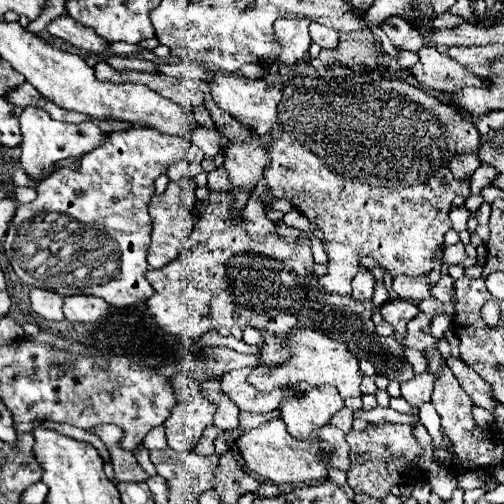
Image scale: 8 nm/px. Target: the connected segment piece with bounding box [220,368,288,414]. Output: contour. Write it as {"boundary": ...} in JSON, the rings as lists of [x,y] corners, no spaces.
{"boundary":[[[238,368],[232,372],[226,372],[222,376],[222,386],[220,390],[240,408],[240,410],[248,410],[254,414],[266,414],[272,412],[276,408],[280,408],[280,402],[284,400],[284,394],[288,394],[288,388],[276,388],[268,394],[262,394],[258,390],[252,388],[252,384],[248,382],[252,368]]]}

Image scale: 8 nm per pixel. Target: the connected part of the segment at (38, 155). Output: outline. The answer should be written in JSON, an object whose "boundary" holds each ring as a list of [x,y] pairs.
{"boundary":[[[26,106],[20,116],[20,130],[22,130],[22,156],[20,166],[32,176],[40,178],[40,172],[54,164],[56,160],[78,156],[82,152],[90,152],[96,146],[102,146],[108,138],[106,132],[102,132],[96,124],[68,124],[60,120],[52,120],[52,116],[46,110],[40,110],[36,106]]]}

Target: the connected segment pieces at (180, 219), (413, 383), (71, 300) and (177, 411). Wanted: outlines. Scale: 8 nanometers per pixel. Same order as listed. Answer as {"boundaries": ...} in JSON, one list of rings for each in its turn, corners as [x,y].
{"boundaries":[[[[180,180],[178,182],[170,182],[166,192],[162,196],[154,196],[150,200],[150,216],[152,216],[152,244],[148,248],[148,264],[150,268],[160,268],[166,266],[168,262],[176,260],[176,256],[180,254],[182,242],[186,240],[186,236],[192,234],[194,230],[194,212],[190,212],[188,208],[182,206],[182,186]]],[[[422,372],[416,374],[412,380],[402,382],[402,396],[408,400],[410,406],[420,406],[422,402],[430,400],[430,394],[436,384],[436,374],[434,372]]],[[[67,296],[63,299],[63,312],[66,320],[72,322],[96,322],[108,312],[108,304],[96,296]]],[[[178,374],[174,384],[178,402],[170,412],[170,418],[164,422],[168,446],[178,452],[192,452],[202,430],[212,424],[216,406],[204,398],[194,378]]]]}

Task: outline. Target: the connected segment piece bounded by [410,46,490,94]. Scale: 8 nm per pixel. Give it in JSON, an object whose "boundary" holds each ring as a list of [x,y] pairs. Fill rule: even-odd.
{"boundary":[[[424,46],[418,50],[418,64],[410,68],[410,72],[416,76],[416,80],[422,86],[442,90],[442,92],[456,92],[466,86],[484,88],[488,90],[490,82],[472,74],[466,66],[460,66],[454,58],[448,58],[448,54],[438,52],[434,46]]]}

